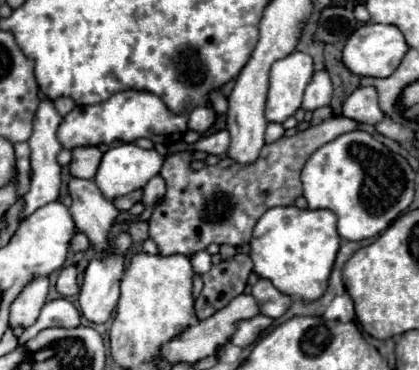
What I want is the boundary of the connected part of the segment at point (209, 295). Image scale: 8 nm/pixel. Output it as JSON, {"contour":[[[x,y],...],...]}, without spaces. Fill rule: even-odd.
{"contour":[[[237,253],[229,261],[213,265],[209,273],[203,275],[203,291],[195,299],[197,319],[207,319],[219,309],[223,309],[233,297],[245,291],[247,279],[253,271],[253,261],[245,253]]]}

